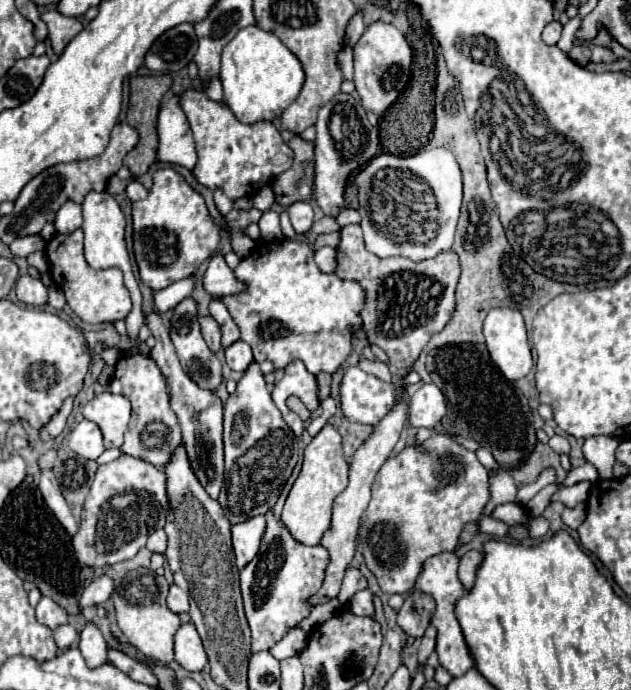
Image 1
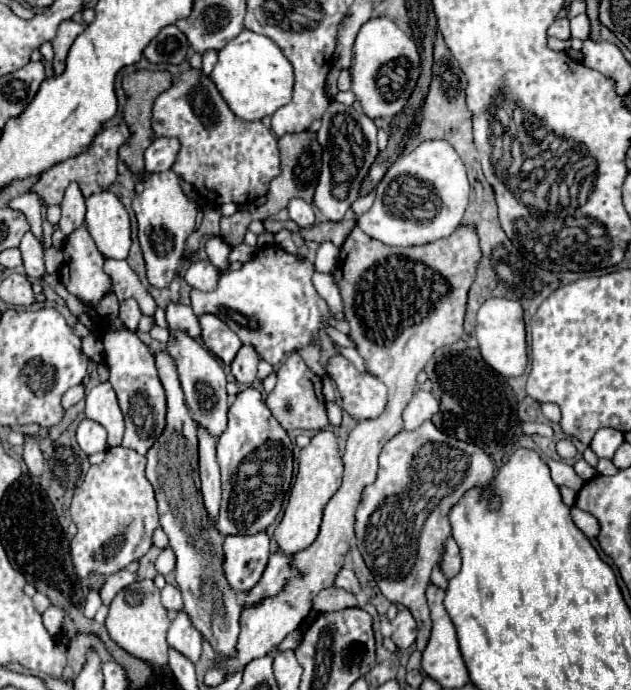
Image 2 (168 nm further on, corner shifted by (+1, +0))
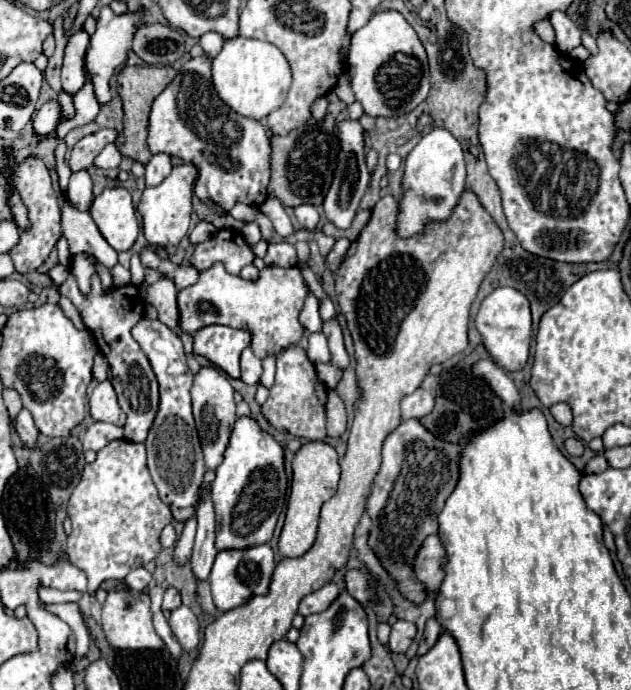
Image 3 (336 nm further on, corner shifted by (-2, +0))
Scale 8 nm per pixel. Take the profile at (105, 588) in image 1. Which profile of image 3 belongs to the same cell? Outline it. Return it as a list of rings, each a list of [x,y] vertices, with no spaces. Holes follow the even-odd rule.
[[[140,567],[140,569],[130,571],[130,573],[126,575],[124,583],[126,583],[130,589],[134,589],[134,591],[144,591],[150,579],[152,579],[152,575],[150,575],[150,573],[148,573],[144,567]]]

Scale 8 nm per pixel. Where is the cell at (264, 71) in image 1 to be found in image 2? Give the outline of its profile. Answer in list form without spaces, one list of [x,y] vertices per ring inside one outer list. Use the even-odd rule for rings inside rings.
[[[247,29],[219,51],[219,61],[211,71],[211,79],[229,109],[245,121],[257,121],[273,115],[279,107],[289,103],[293,93],[293,67],[285,59],[283,51],[269,37]]]

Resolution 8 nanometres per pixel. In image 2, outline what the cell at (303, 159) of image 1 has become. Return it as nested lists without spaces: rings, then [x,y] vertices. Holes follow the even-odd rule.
[[[313,131],[283,135],[279,139],[279,153],[281,153],[281,173],[271,181],[271,187],[267,191],[267,201],[263,207],[259,207],[257,219],[267,219],[277,215],[281,209],[289,205],[293,197],[313,203],[313,193],[321,173],[321,145],[317,143],[317,135]]]

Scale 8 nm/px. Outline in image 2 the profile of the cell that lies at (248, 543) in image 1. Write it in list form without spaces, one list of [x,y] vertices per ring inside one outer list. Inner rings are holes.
[[[229,535],[223,543],[223,573],[227,583],[237,593],[249,593],[261,579],[269,561],[269,537],[257,535]]]

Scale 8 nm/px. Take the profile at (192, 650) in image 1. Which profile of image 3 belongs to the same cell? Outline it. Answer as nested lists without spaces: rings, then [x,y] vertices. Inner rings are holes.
[[[180,605],[176,611],[172,611],[168,619],[178,643],[184,647],[184,651],[194,651],[200,645],[200,627],[198,619],[186,605]]]

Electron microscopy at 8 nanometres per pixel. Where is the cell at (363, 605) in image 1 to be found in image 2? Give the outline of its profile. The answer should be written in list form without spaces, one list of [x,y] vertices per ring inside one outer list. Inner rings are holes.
[[[327,587],[313,599],[313,611],[315,613],[339,611],[345,607],[357,607],[357,599],[353,593],[339,589],[339,587]]]

